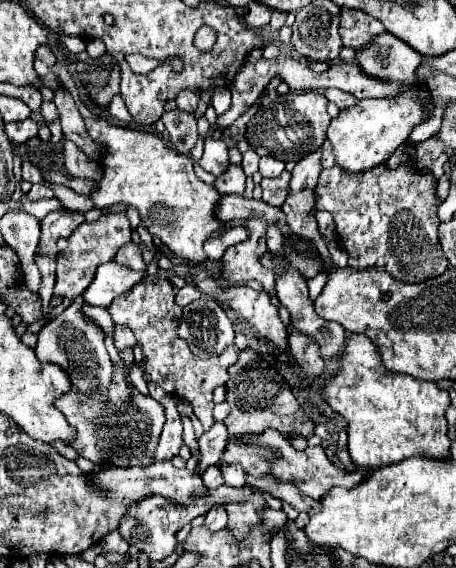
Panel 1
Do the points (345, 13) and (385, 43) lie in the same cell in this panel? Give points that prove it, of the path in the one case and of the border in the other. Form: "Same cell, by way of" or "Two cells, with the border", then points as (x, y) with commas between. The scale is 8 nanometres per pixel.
Two cells, with the border (355, 51), (361, 49), (363, 45), (367, 45), (373, 37), (378, 37), (378, 34), (383, 34), (385, 31)

